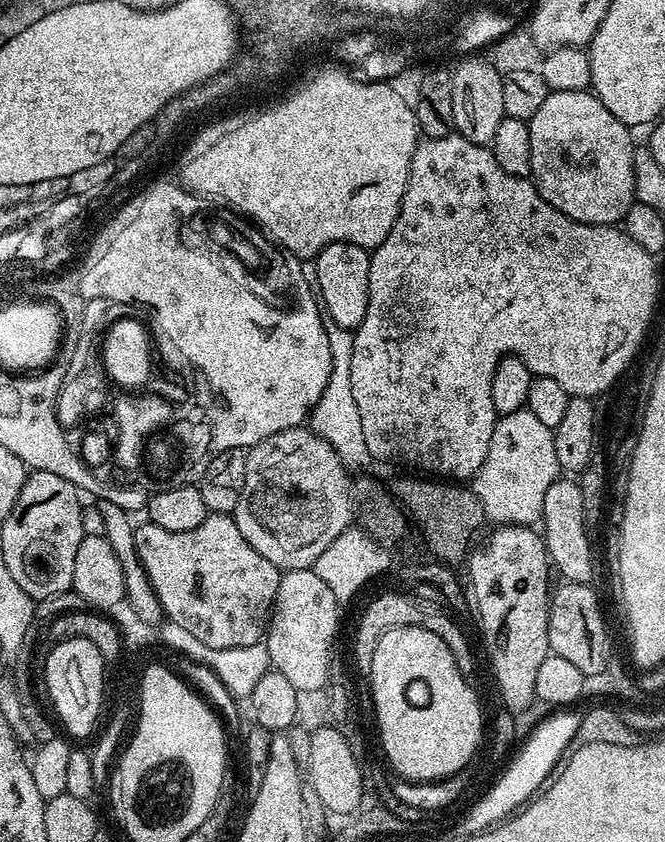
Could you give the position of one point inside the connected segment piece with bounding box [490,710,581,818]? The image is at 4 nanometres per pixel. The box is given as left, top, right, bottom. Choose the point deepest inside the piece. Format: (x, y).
(553, 734)

